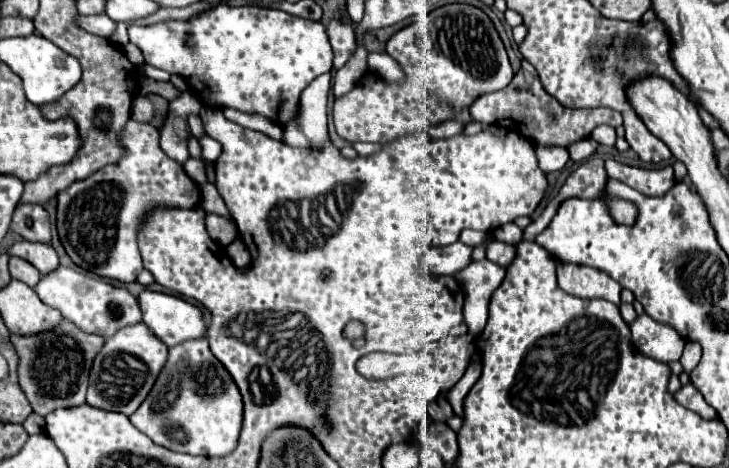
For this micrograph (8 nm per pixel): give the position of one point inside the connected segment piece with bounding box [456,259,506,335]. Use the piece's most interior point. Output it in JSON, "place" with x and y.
{"place":[480,279]}

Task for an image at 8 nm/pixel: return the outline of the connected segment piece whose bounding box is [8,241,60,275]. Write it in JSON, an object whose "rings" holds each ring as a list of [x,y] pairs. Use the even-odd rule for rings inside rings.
{"rings":[[[20,241],[20,243],[14,243],[14,245],[8,249],[8,253],[26,259],[26,261],[32,263],[42,275],[48,275],[48,273],[56,271],[58,265],[60,265],[60,259],[58,259],[58,255],[56,255],[56,251],[54,251],[52,245]]]}

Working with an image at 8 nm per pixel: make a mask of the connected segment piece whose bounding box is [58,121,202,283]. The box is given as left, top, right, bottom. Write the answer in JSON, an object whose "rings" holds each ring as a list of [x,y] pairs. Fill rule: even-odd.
{"rings":[[[128,121],[122,133],[122,145],[126,147],[126,155],[116,165],[106,165],[94,175],[72,183],[66,191],[58,193],[58,235],[60,241],[70,255],[70,259],[86,271],[92,271],[100,277],[116,279],[120,283],[136,281],[138,273],[144,269],[140,249],[138,249],[138,233],[140,221],[154,207],[180,207],[194,209],[200,205],[200,187],[192,181],[184,167],[170,159],[160,147],[160,131],[152,125],[142,125],[136,121]]]}

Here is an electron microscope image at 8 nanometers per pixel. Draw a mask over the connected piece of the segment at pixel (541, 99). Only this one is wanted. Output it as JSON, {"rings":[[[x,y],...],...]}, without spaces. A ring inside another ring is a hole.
{"rings":[[[522,61],[520,71],[514,75],[508,87],[478,97],[470,105],[470,115],[480,123],[504,127],[506,131],[518,133],[526,141],[542,147],[570,147],[572,143],[590,137],[592,129],[598,125],[622,125],[622,115],[614,109],[568,109],[560,105],[550,93],[542,89],[542,83],[538,81],[532,65],[528,65],[526,61]]]}

